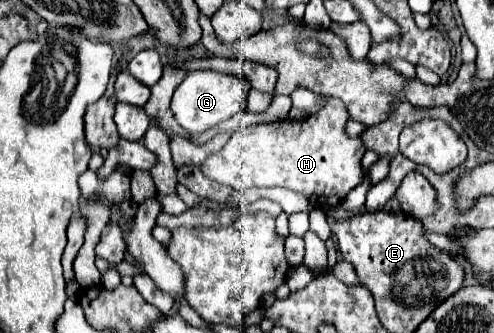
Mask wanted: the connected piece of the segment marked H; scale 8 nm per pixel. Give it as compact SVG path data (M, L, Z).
M329 99L317 115L311 115L303 121L285 119L271 125L251 125L237 129L221 151L207 157L207 161L201 165L201 171L205 177L229 185L235 191L243 191L249 187L285 187L311 199L315 207L335 207L349 195L351 189L359 185L359 179L363 179L361 157L365 153L365 145L361 139L351 139L345 133L343 127L347 125L347 121L349 113L343 101Z

